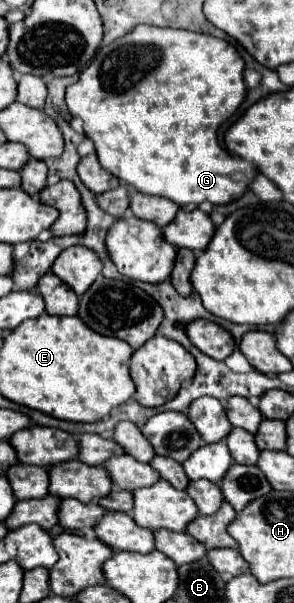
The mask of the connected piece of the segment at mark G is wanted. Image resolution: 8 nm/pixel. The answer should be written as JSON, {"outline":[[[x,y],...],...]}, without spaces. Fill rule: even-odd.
{"outline":[[[139,24],[131,32],[127,32],[121,40],[115,40],[107,48],[101,46],[95,52],[95,56],[89,62],[89,66],[79,74],[79,80],[65,90],[65,104],[67,104],[69,114],[73,118],[81,118],[83,120],[83,132],[85,132],[85,136],[89,140],[93,140],[99,164],[107,172],[111,172],[115,178],[119,178],[121,182],[133,186],[141,194],[165,196],[165,198],[173,200],[179,206],[185,206],[185,204],[191,204],[191,202],[193,204],[211,202],[213,206],[221,206],[221,204],[229,204],[231,200],[243,196],[243,192],[249,188],[251,180],[255,178],[255,166],[251,162],[245,162],[243,158],[227,154],[227,150],[223,150],[219,146],[219,142],[217,142],[217,128],[227,118],[231,118],[235,114],[235,110],[241,106],[241,102],[245,100],[247,88],[245,88],[245,82],[243,82],[243,70],[245,70],[245,62],[239,56],[237,48],[227,44],[225,40],[219,40],[219,38],[213,38],[213,36],[205,36],[205,34],[199,34],[199,32],[189,32],[189,30],[175,30],[175,28],[159,28],[159,26]],[[237,172],[241,174],[241,180],[233,178]]]}

